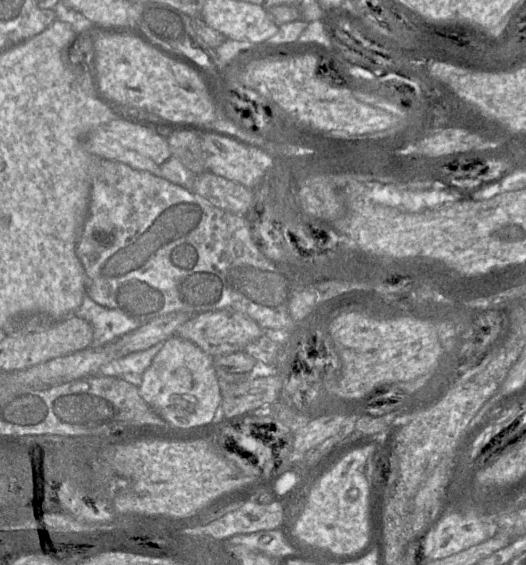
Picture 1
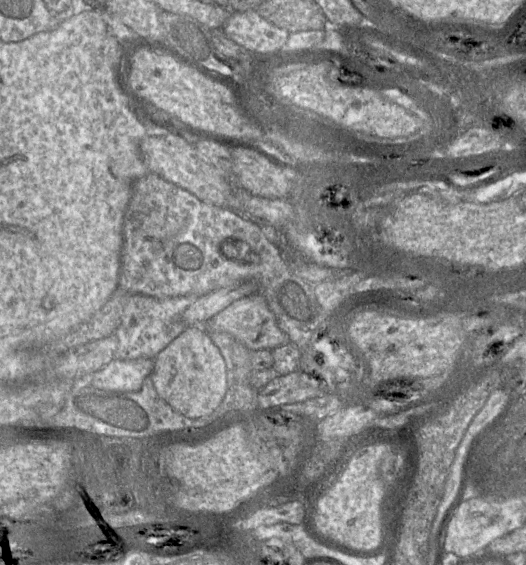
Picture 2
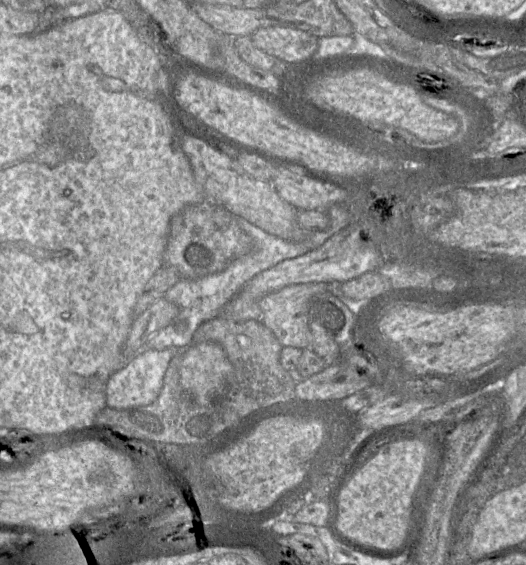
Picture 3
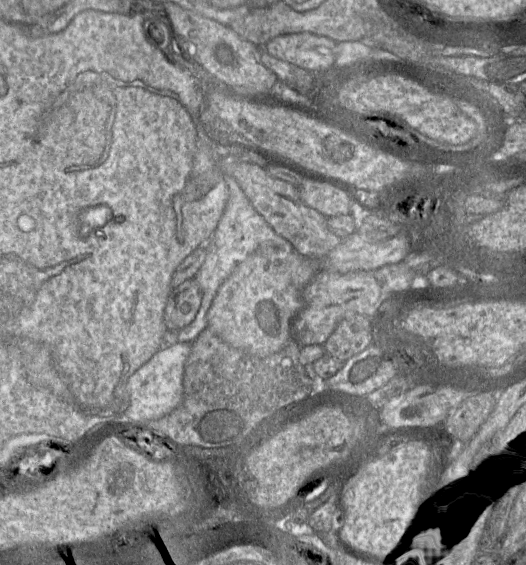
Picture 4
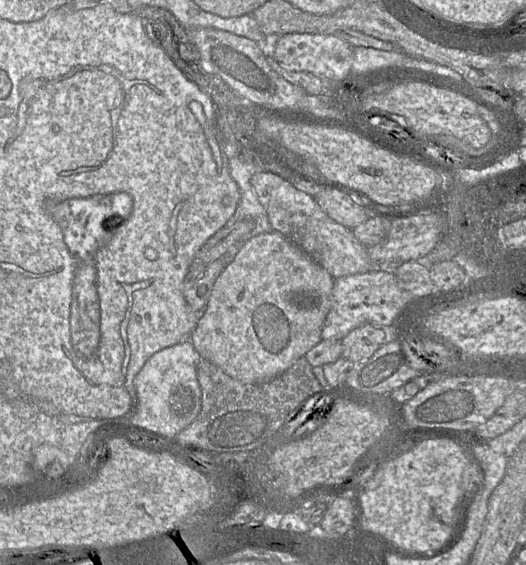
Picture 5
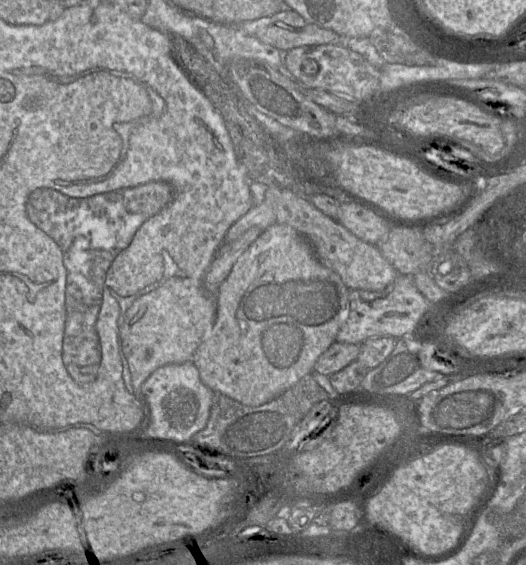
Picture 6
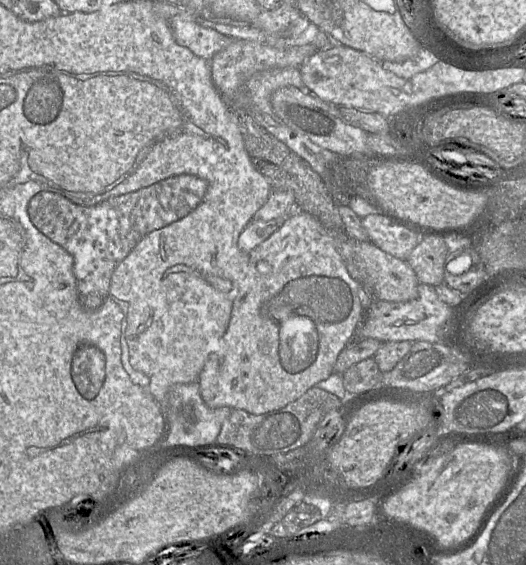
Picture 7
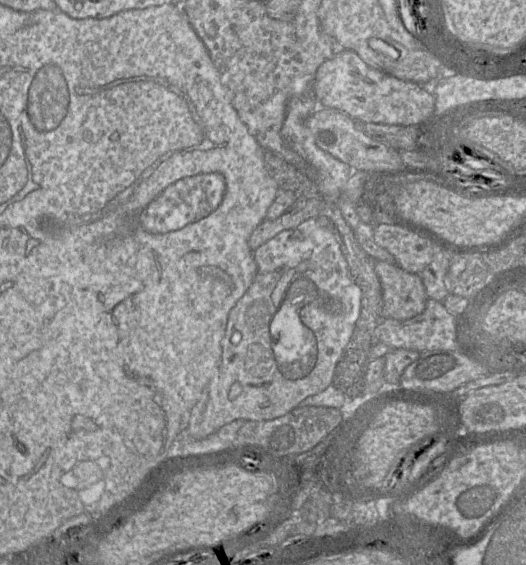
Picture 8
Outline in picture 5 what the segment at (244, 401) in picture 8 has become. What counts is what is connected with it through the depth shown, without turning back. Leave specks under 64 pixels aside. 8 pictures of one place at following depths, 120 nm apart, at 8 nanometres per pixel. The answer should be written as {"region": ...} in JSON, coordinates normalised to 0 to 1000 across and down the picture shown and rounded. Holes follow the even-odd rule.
{"region":[[[527,409],[470,425],[445,460],[411,494],[390,552],[359,602],[382,634],[437,667],[471,680],[498,680],[527,667],[610,602],[612,579],[631,540],[637,494],[572,437]]]}

